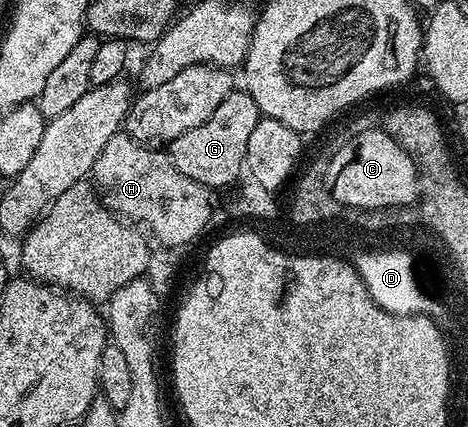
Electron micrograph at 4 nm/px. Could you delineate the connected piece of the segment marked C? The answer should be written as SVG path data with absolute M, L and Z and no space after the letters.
M376 128L361 130L354 136L349 155L342 160L337 175L332 175L328 187L335 200L357 210L409 207L419 197L419 175L411 155L387 131Z

